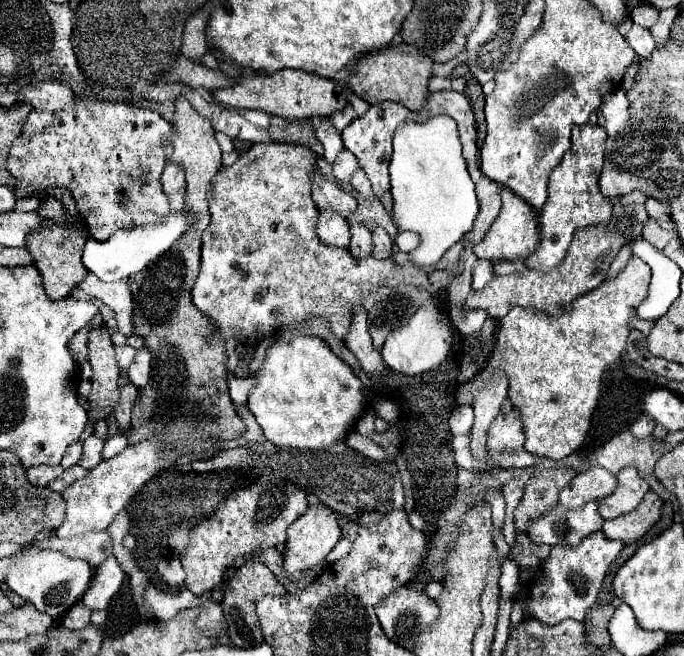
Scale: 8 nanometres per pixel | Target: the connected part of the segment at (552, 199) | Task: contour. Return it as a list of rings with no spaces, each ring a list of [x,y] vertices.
[[[575,125],[573,127],[573,143],[571,149],[563,155],[561,163],[549,175],[549,197],[541,209],[541,243],[529,259],[525,259],[529,269],[553,269],[563,261],[567,247],[571,243],[573,231],[577,227],[608,225],[611,219],[611,203],[599,191],[597,175],[601,175],[603,159],[605,159],[605,139],[607,133],[599,125]]]

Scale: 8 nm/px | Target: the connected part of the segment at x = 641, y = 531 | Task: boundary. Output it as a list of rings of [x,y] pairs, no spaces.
[[[649,491],[637,509],[619,515],[615,519],[609,519],[603,523],[603,533],[607,539],[619,539],[623,543],[631,543],[641,539],[651,525],[659,519],[661,499],[657,493]]]

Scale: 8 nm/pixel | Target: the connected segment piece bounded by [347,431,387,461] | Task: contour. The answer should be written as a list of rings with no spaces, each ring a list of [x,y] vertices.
[[[357,431],[349,433],[347,445],[349,445],[349,447],[355,447],[355,451],[363,453],[363,455],[369,457],[369,459],[375,459],[375,461],[387,461],[387,453],[385,453],[377,443],[373,443],[369,437],[359,435]]]

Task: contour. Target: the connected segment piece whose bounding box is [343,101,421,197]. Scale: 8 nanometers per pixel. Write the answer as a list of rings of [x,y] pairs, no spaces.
[[[385,101],[385,103],[377,103],[371,105],[369,111],[363,117],[357,117],[351,121],[351,125],[347,125],[343,129],[343,143],[345,147],[355,153],[355,157],[359,159],[361,169],[367,173],[367,177],[373,183],[373,191],[377,197],[381,197],[383,193],[389,193],[391,185],[389,185],[389,159],[391,159],[391,139],[395,129],[405,123],[405,121],[421,121],[421,115],[415,111],[409,111],[407,107],[403,107],[401,103],[393,103],[393,101]]]

